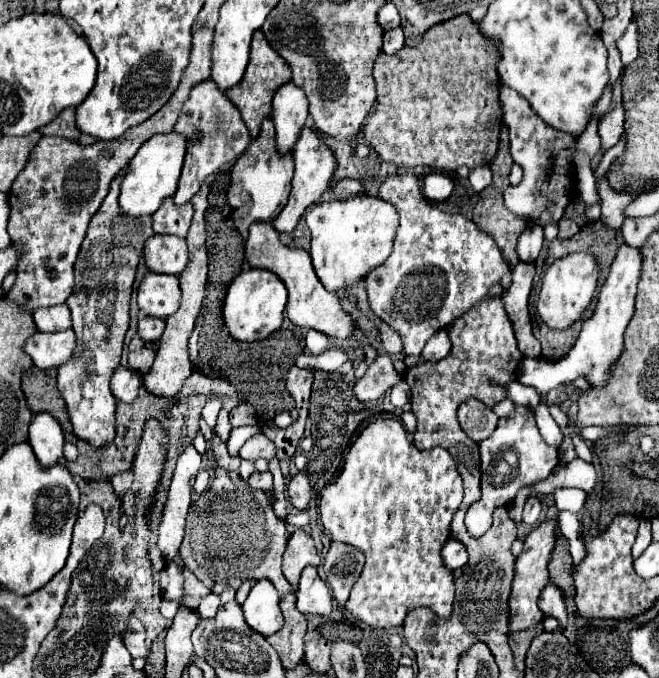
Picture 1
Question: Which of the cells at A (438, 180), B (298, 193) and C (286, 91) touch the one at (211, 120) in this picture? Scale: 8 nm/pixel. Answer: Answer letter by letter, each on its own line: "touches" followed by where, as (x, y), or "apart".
A: apart
B: apart
C: apart

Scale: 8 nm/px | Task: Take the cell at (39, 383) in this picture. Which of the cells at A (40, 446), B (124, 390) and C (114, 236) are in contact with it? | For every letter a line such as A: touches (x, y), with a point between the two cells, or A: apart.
A: touches (53, 417)
B: apart
C: touches (64, 401)

